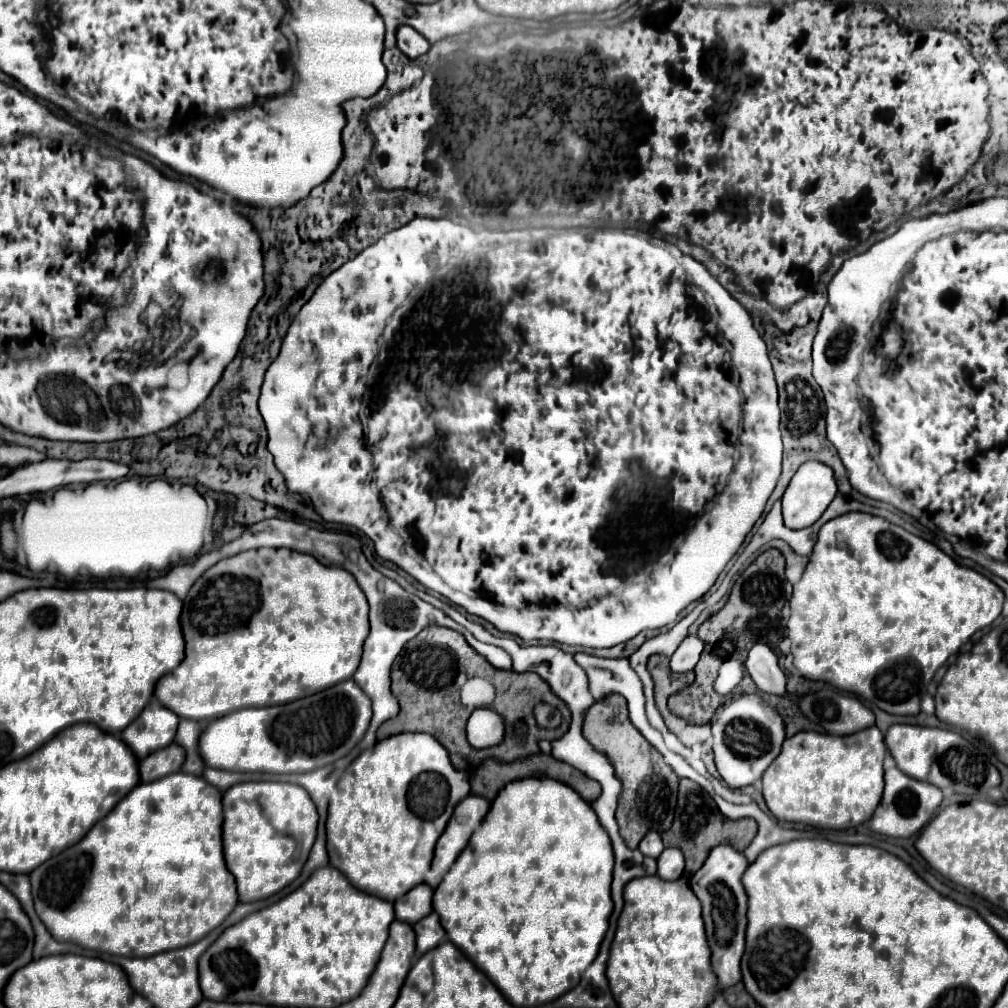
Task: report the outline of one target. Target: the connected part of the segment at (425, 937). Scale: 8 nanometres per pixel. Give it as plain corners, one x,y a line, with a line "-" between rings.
431,912
429,916
425,916
417,924
413,924
413,928
417,932
417,950
419,952
429,952
431,948
439,946
447,936
439,922
439,916
435,912

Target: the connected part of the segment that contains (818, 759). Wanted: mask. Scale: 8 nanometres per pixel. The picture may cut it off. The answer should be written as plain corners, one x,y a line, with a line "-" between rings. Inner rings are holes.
877,726
865,728
849,736
819,734
819,732
799,732
783,742
781,754
763,772
763,798
767,808
777,820
803,822
817,828
845,830
853,828
871,818
875,806
883,792
883,758
885,758
883,734

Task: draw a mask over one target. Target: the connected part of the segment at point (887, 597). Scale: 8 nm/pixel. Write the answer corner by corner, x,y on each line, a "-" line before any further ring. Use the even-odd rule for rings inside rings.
865,512
841,514
833,520
829,520
827,524
823,524
823,528
819,530
819,540
817,540
817,544
811,552
809,564
807,564
801,580
793,586
791,618
789,618
789,624
787,624
789,638
791,638
791,654
795,658
793,664
805,678
831,682
839,690
847,690
851,694
863,696
865,700
873,702
875,706
879,706
881,710
885,710
889,714
917,714
921,696
927,692
927,686
933,680
937,668
943,666
951,654
957,654
959,648
965,642
969,642
969,638
975,632
991,626
995,622
995,618
999,618
999,614
1003,610
1003,602
1005,602
1005,594
997,584
993,584
983,574
975,572
973,568
957,564
951,556
941,552
931,542
909,534
901,526
895,526
895,524
891,524
891,522
887,522
885,518
879,518
879,516
871,516
871,514
865,514

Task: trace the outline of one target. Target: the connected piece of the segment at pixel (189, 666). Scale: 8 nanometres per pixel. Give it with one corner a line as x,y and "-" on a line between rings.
259,548
259,550
247,550
237,556
225,558
221,562
217,562
215,566
211,566
193,584
191,592
187,594
187,598
183,602
183,614
181,614
181,628
183,628
185,650
187,650
185,660
171,674
167,674
167,676
163,676
163,680
159,680
159,684
155,686
155,696
161,700
161,704
165,708
175,710
179,718
189,718
189,720
197,720
197,722
213,720
213,718
231,714
239,708
263,708
263,706
287,704
291,700
311,696
315,692
321,692
323,688
331,688
331,684
339,684
339,680
353,678
353,674
361,662
363,642
369,634
369,618
365,614
369,614
369,604
367,604
367,598
365,598
363,590
359,588
357,580
347,570
337,568
337,566
323,566
309,554
301,554
301,552
287,550
287,548
277,548
277,550

